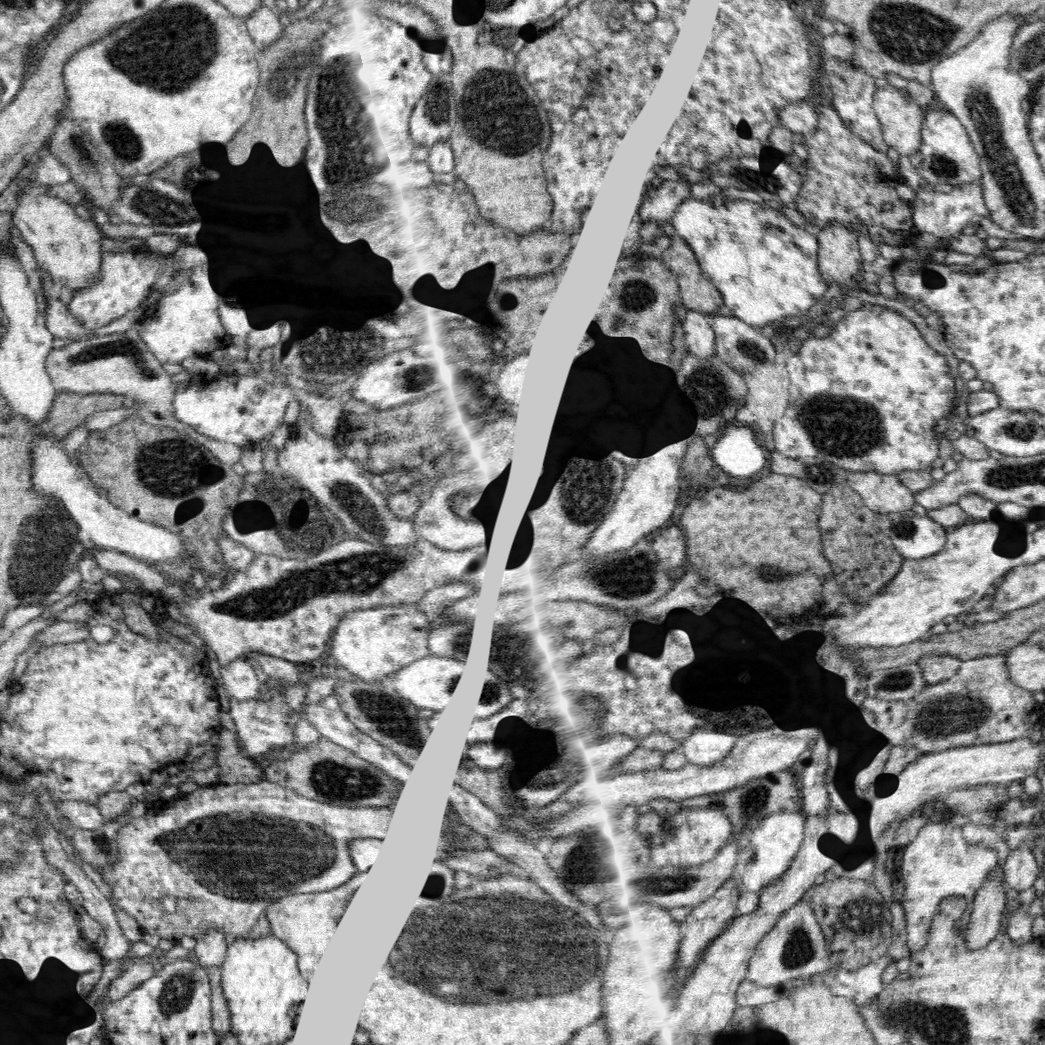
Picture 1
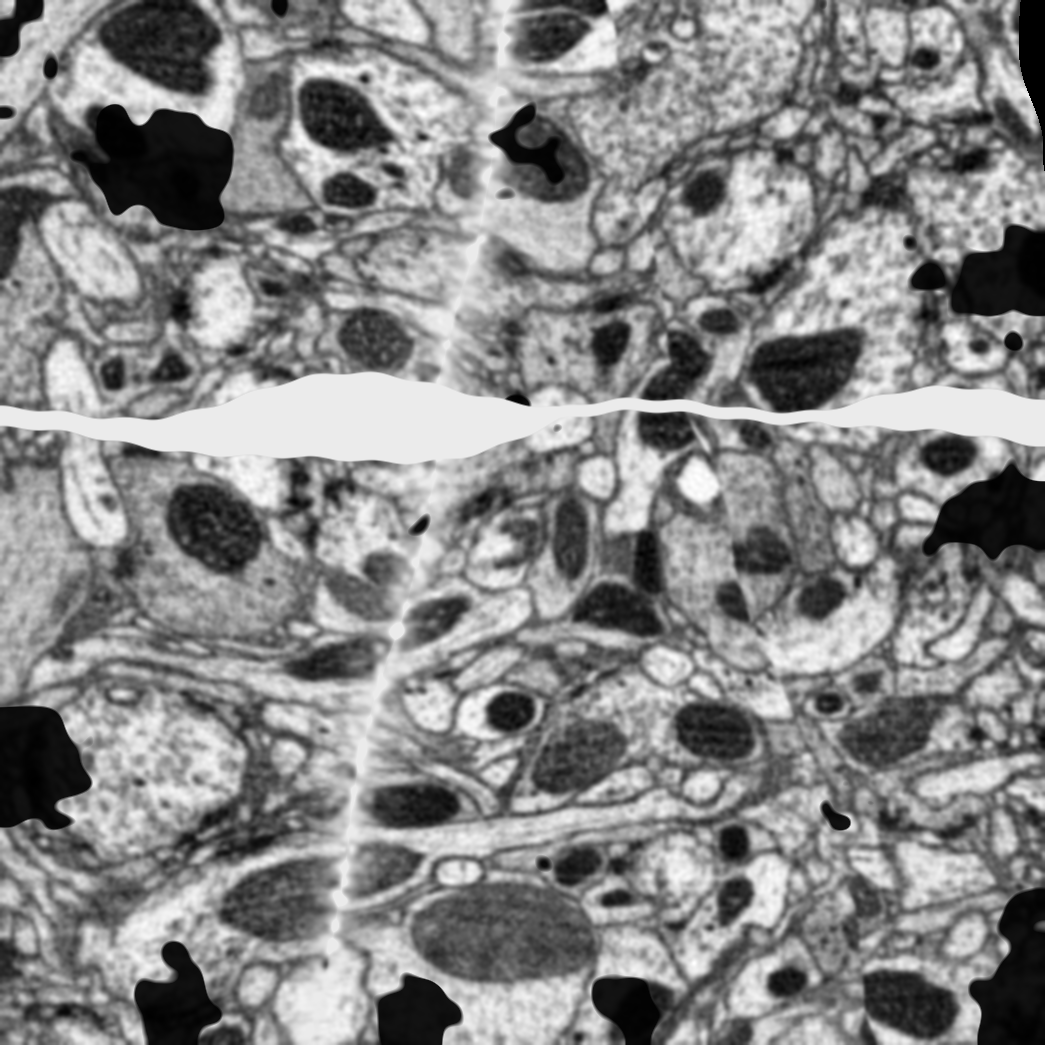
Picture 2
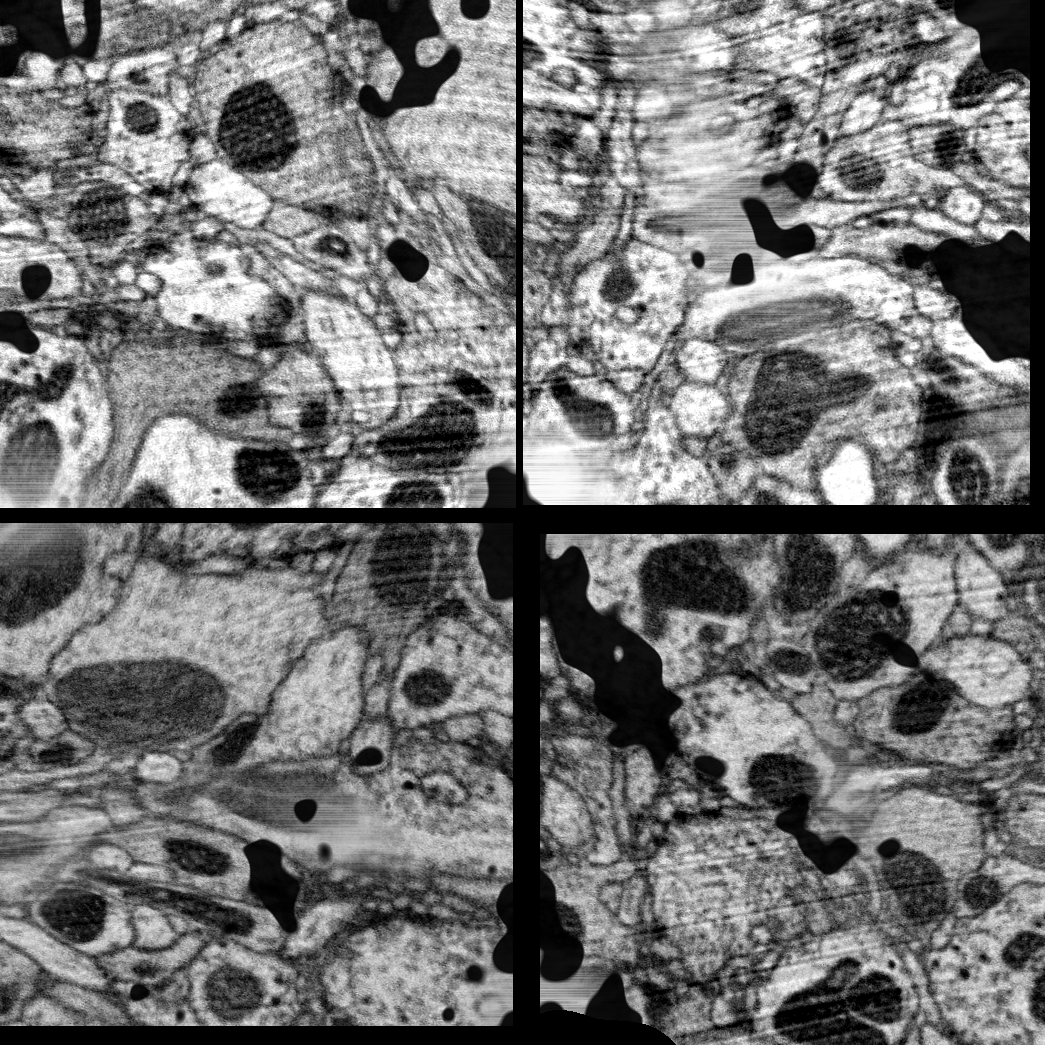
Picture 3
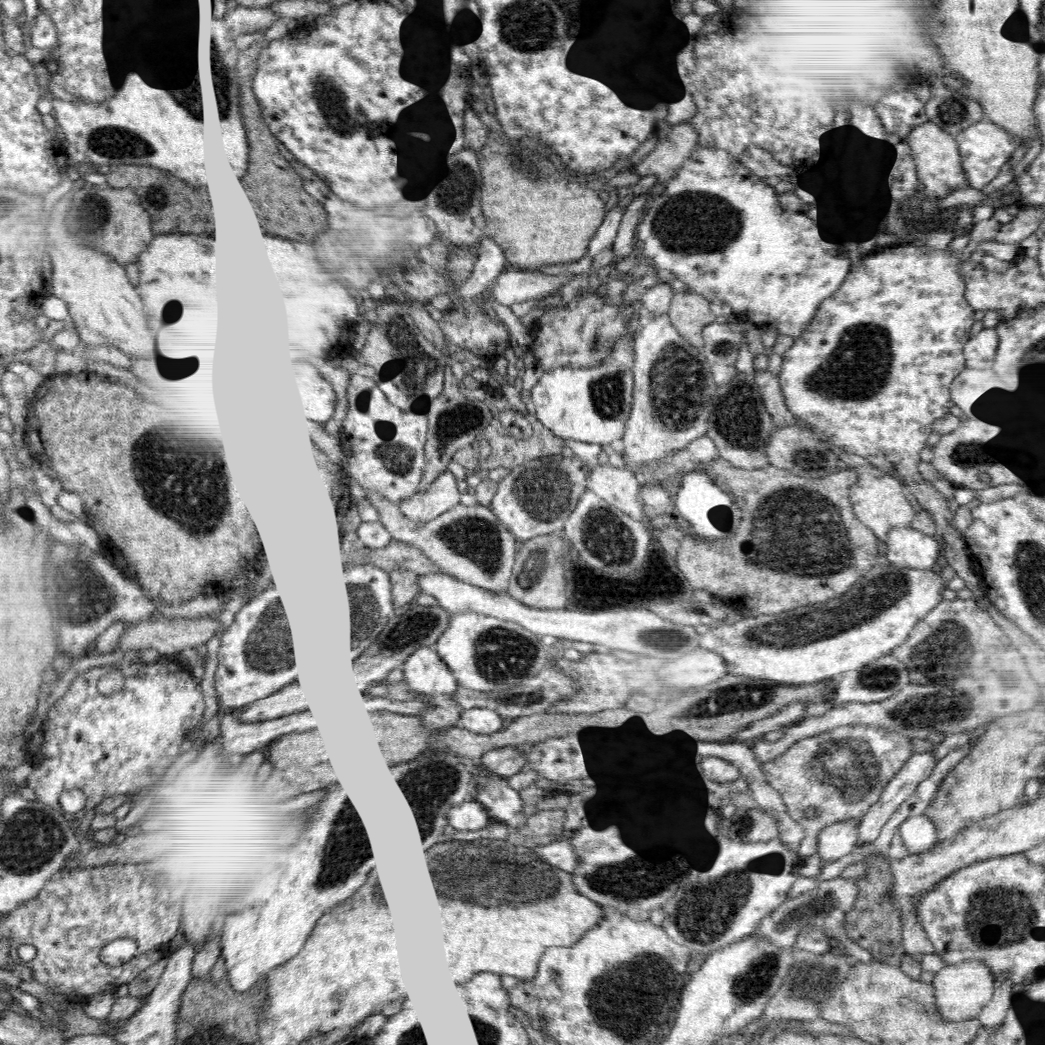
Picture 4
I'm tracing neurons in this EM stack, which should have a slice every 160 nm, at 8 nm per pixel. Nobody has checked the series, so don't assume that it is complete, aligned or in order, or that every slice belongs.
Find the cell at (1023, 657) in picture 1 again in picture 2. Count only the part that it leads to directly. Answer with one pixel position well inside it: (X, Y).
(994, 690)

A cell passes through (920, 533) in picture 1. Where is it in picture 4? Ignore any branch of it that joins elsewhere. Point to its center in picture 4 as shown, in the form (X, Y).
(912, 549)

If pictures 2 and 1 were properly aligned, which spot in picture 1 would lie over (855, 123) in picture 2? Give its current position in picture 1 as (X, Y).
(866, 205)

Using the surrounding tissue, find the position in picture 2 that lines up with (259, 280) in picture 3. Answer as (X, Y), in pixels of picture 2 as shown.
(203, 320)

